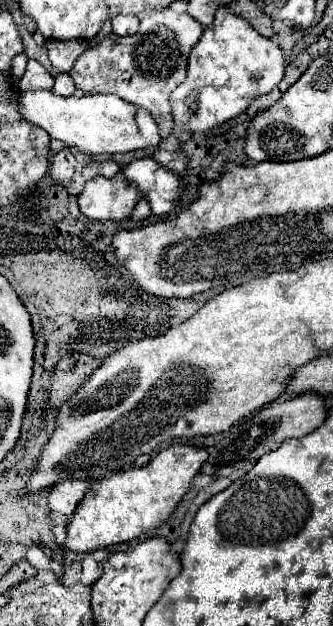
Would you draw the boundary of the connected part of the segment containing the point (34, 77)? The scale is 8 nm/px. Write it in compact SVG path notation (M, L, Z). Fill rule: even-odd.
M30 59L24 77L20 79L20 91L34 91L34 89L50 89L54 85L52 75L36 61Z

